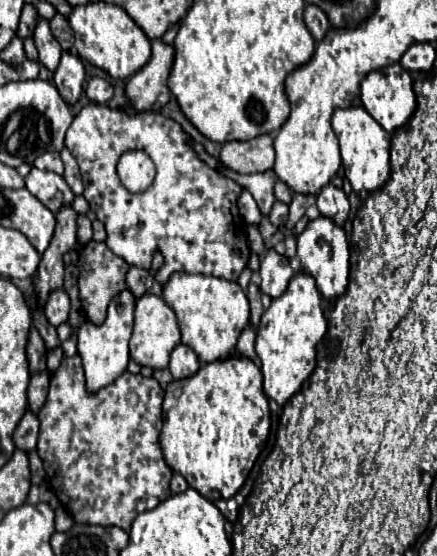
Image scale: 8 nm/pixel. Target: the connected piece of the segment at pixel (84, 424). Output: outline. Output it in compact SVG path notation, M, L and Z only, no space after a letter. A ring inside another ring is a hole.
M72 356L72 358L64 358L60 368L56 370L56 374L50 378L50 392L48 392L48 400L42 406L42 410L38 412L38 420L40 420L40 438L38 438L38 456L42 458L46 476L50 480L50 486L54 488L58 500L62 502L62 506L70 512L70 516L80 522L80 524L98 524L98 526L118 526L122 530L130 530L134 518L140 512L152 510L170 496L170 478L172 478L172 468L162 460L162 450L160 450L160 430L162 430L162 398L164 398L164 390L160 388L160 384L154 378L144 378L142 374L130 374L124 372L120 374L110 386L102 388L98 394L90 394L84 386L84 370L82 370L82 362L80 356Z

